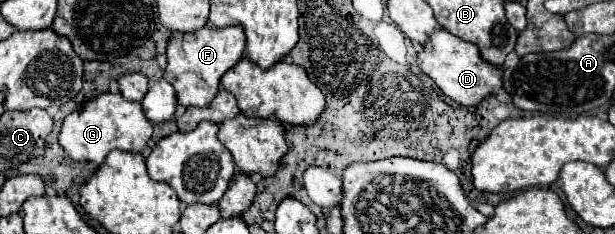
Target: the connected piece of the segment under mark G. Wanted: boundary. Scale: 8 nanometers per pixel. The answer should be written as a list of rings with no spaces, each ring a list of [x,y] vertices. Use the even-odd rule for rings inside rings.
[[[120,92],[100,94],[94,100],[86,102],[82,110],[66,116],[60,130],[60,144],[66,154],[76,162],[94,162],[102,164],[108,152],[114,148],[126,152],[144,152],[148,140],[152,138],[152,124],[146,120],[142,106],[138,102],[128,102]]]

